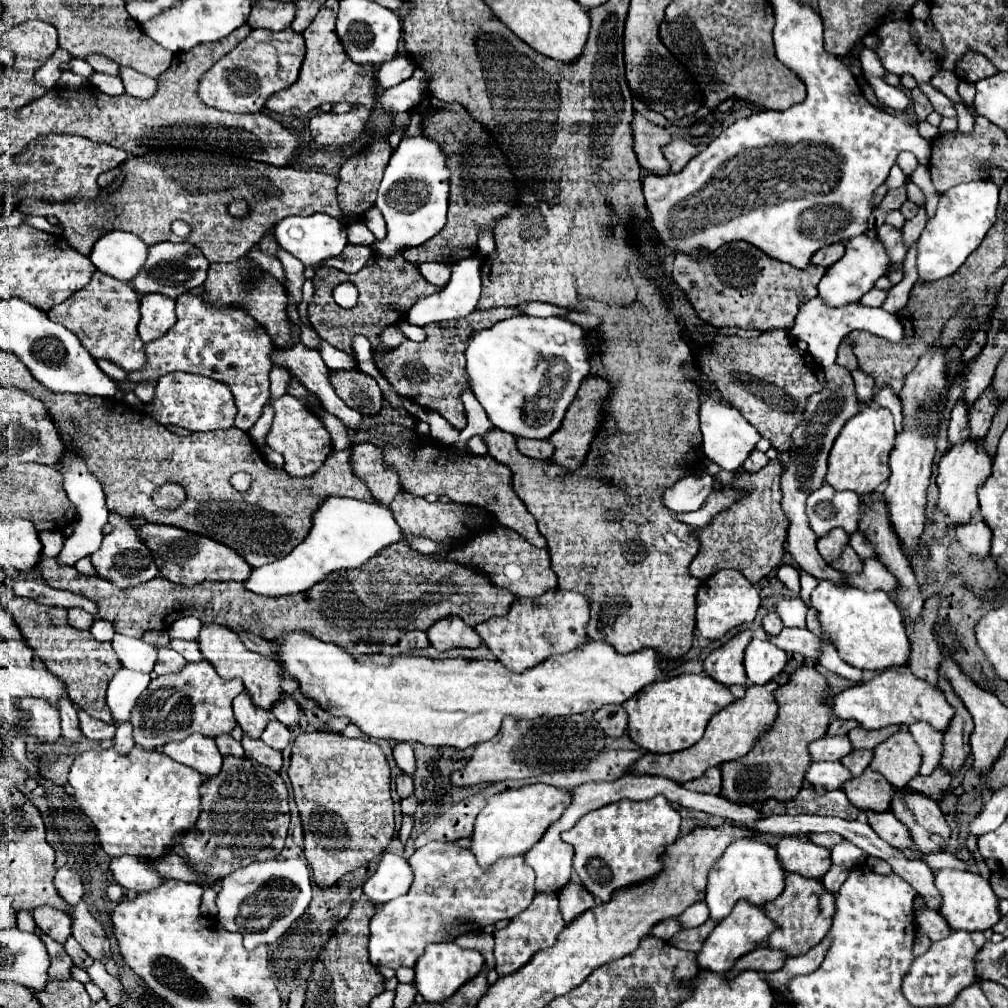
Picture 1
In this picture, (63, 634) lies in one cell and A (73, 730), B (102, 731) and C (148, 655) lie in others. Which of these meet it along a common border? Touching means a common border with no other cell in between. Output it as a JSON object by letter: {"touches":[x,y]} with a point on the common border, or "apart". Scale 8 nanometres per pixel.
{"A":{"touches":[71,700]},"B":{"touches":[94,716]},"C":{"touches":[115,653]}}

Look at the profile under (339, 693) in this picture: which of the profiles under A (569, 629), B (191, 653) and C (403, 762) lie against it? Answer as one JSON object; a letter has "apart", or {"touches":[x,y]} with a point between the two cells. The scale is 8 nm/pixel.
{"A":{"touches":[538,662]},"B":"apart","C":{"touches":[403,741]}}

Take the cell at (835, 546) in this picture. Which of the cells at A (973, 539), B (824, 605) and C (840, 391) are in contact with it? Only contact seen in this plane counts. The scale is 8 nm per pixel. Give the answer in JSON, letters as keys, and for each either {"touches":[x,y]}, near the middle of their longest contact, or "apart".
{"A":"apart","B":"apart","C":{"touches":[820,554]}}

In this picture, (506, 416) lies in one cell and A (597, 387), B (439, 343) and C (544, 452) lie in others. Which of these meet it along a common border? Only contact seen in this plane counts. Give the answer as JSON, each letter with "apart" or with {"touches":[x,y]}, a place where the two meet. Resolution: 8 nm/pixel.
{"A":{"touches":[568,406]},"B":{"touches":[468,338]},"C":{"touches":[532,438]}}

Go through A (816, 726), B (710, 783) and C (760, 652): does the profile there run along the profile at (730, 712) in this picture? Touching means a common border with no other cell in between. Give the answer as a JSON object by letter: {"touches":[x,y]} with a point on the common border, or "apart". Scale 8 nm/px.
{"A":{"touches":[763,735]},"B":{"touches":[701,775]},"C":{"touches":[760,684]}}

